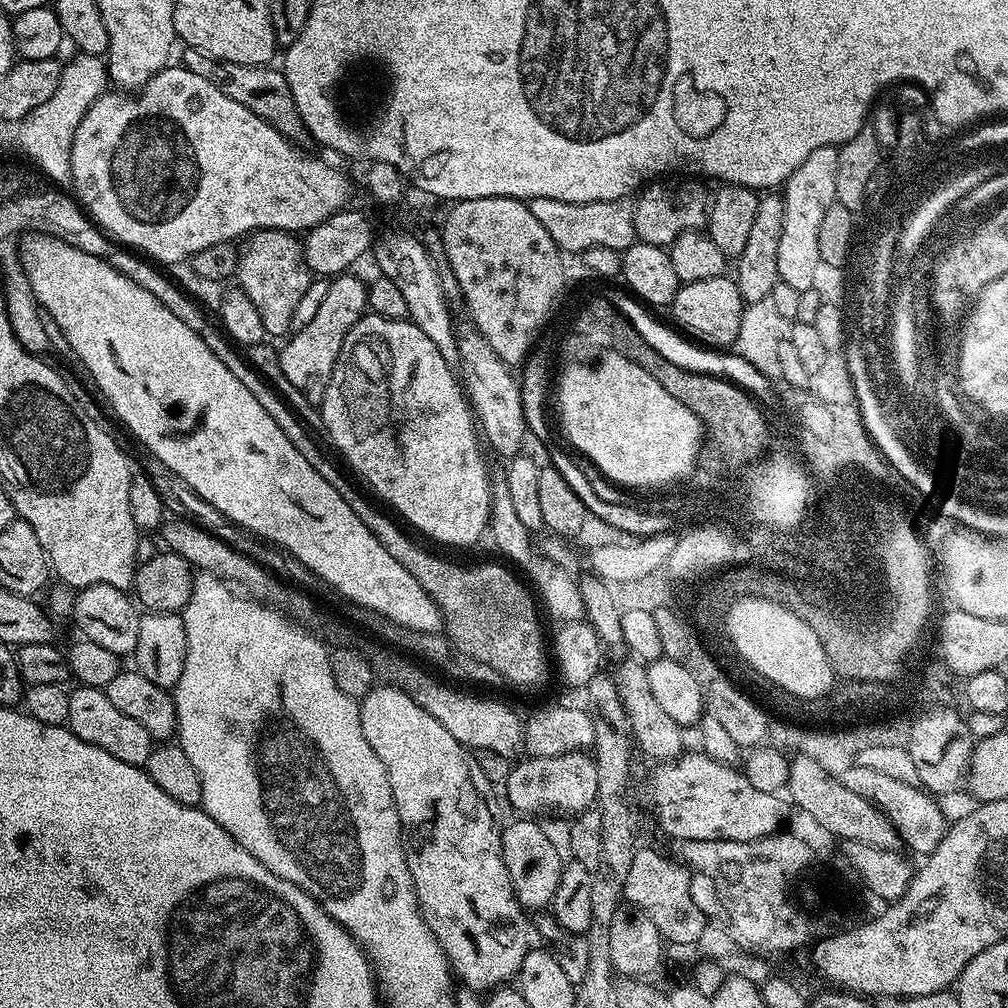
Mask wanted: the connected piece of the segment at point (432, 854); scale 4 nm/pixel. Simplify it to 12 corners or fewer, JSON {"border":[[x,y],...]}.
{"border":[[403,688],[359,701],[420,913],[455,979],[519,973],[534,924],[473,753]]}

